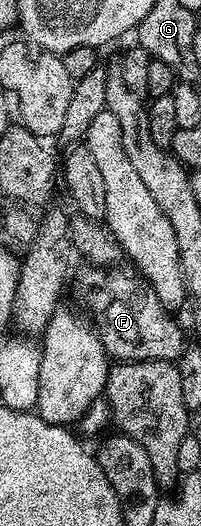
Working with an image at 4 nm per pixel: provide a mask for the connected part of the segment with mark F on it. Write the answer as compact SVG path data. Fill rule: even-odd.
M120 267L83 268L87 269L83 269L79 273L79 297L83 300L84 305L82 308L93 318L94 324L97 326L99 341L103 344L103 350L107 352L108 358L119 363L124 361L178 362L179 356L183 354L185 348L183 333L179 330L178 323L171 318L174 316L164 309L161 299L157 299L151 286L142 277L135 275L131 278L125 270L119 269Z

